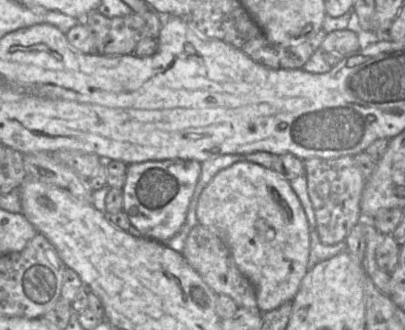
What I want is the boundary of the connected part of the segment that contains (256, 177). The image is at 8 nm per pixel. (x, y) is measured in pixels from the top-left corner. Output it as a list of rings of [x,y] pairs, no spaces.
[[[236,162],[219,171],[204,187],[196,218],[227,245],[239,271],[252,283],[261,312],[292,302],[308,271],[310,239],[305,212],[289,181],[272,168]]]

